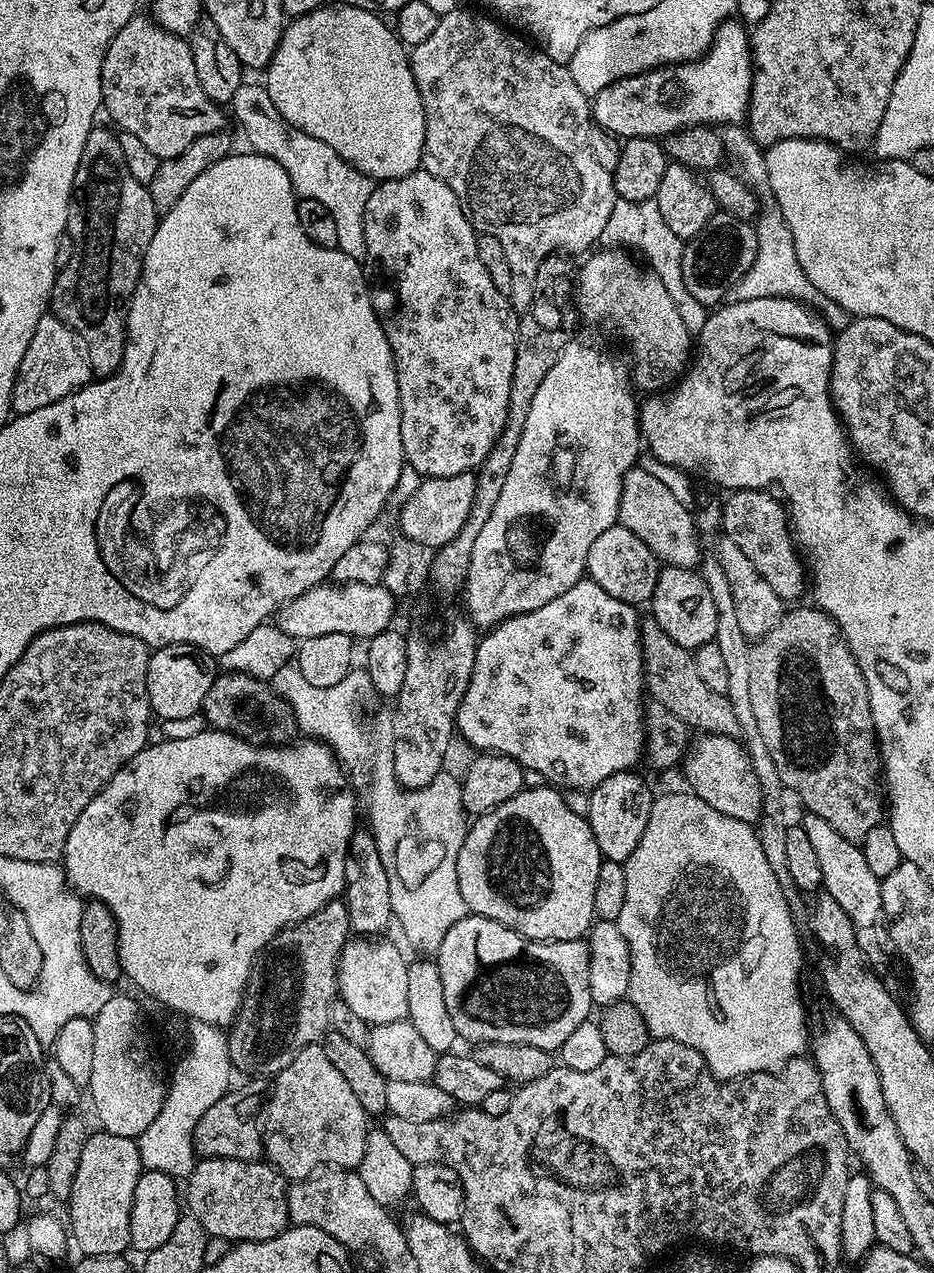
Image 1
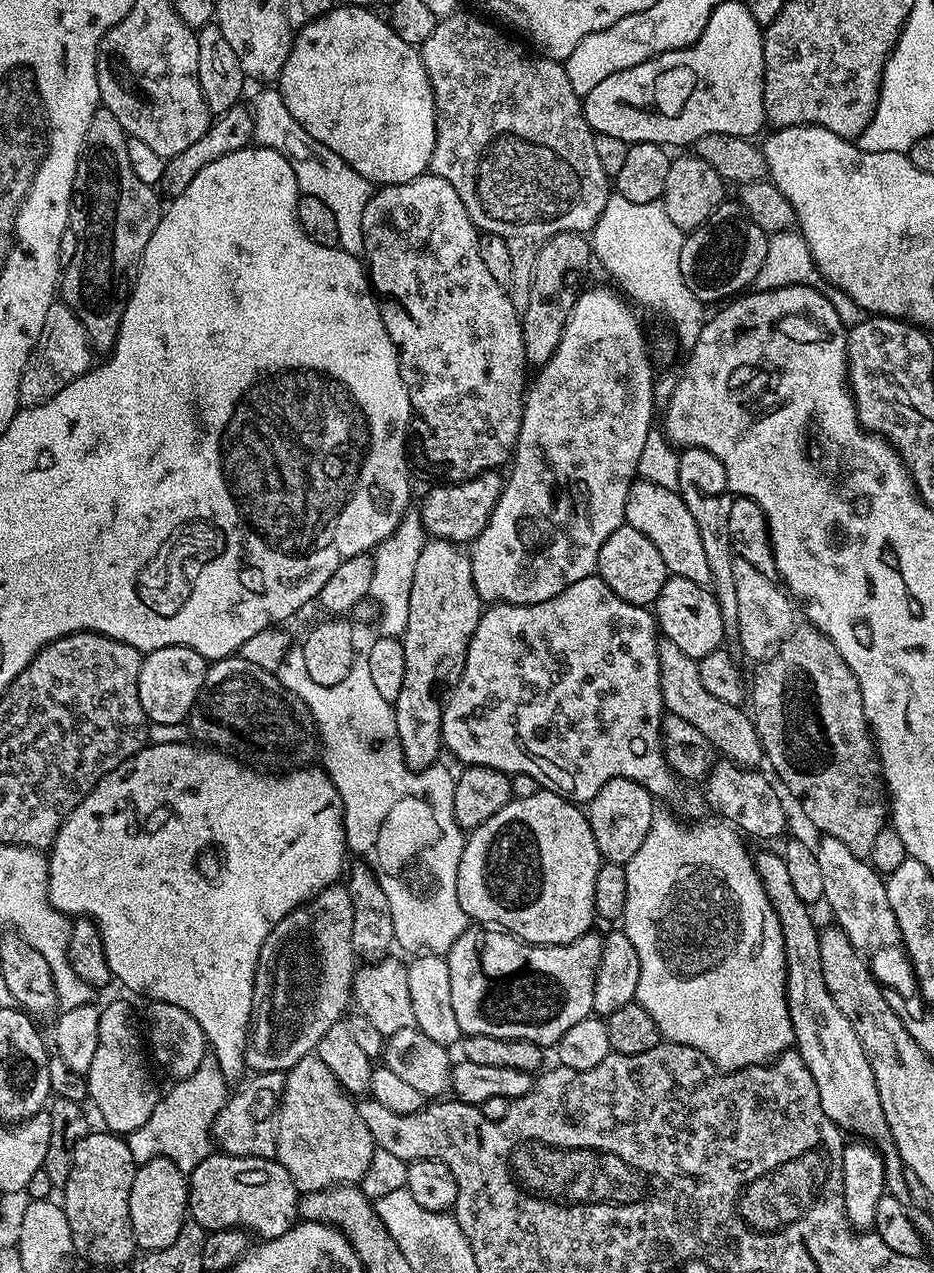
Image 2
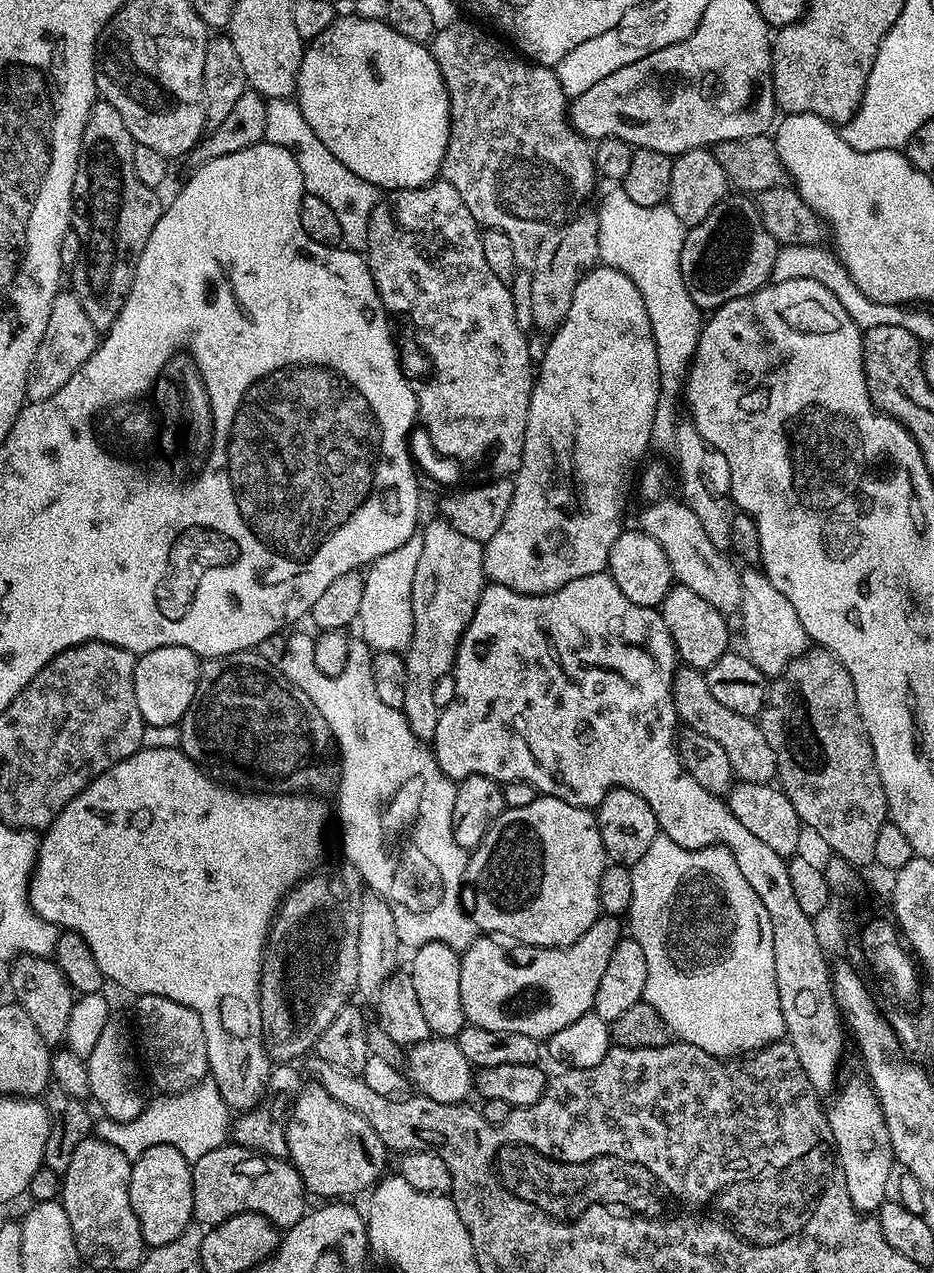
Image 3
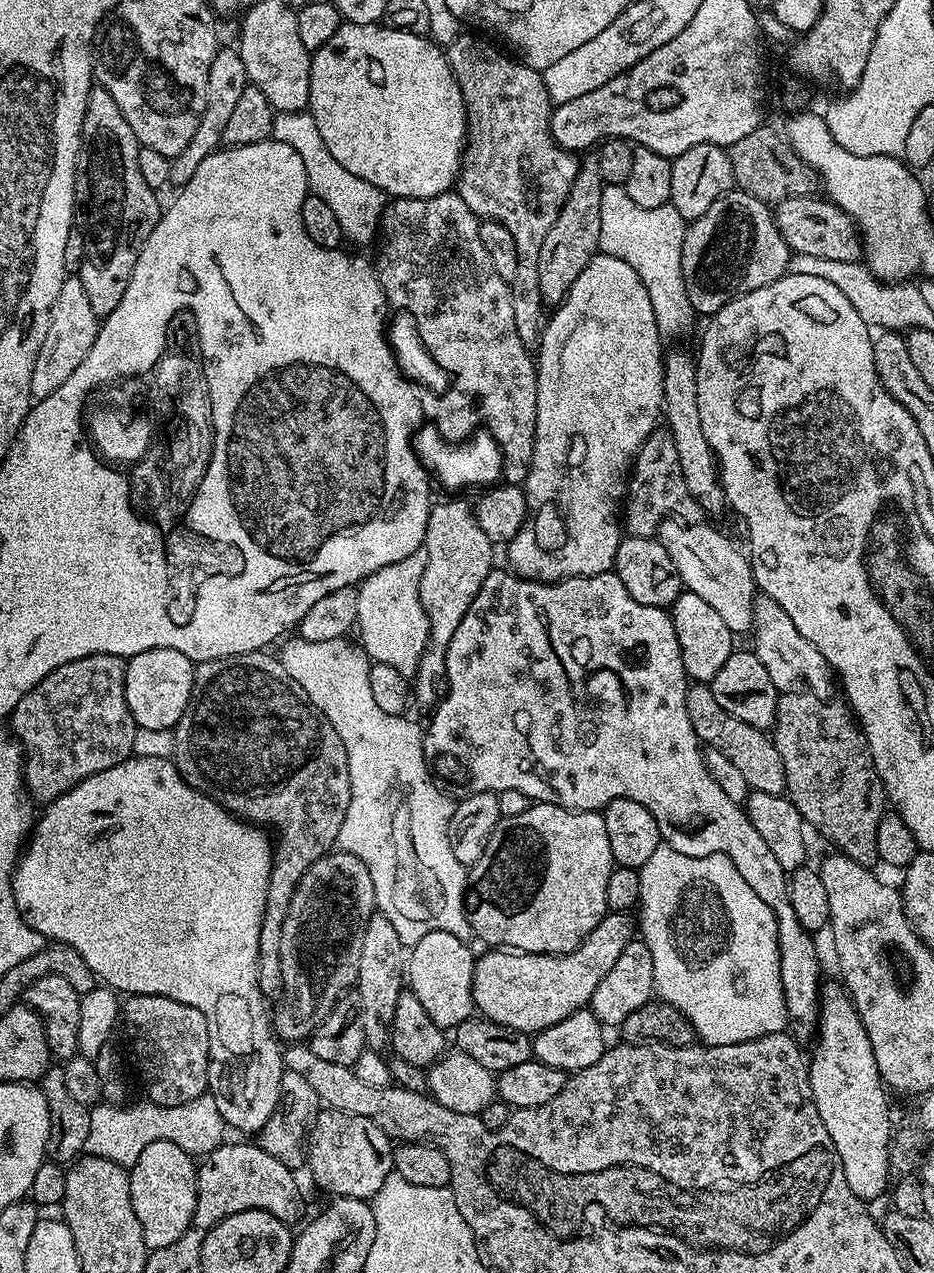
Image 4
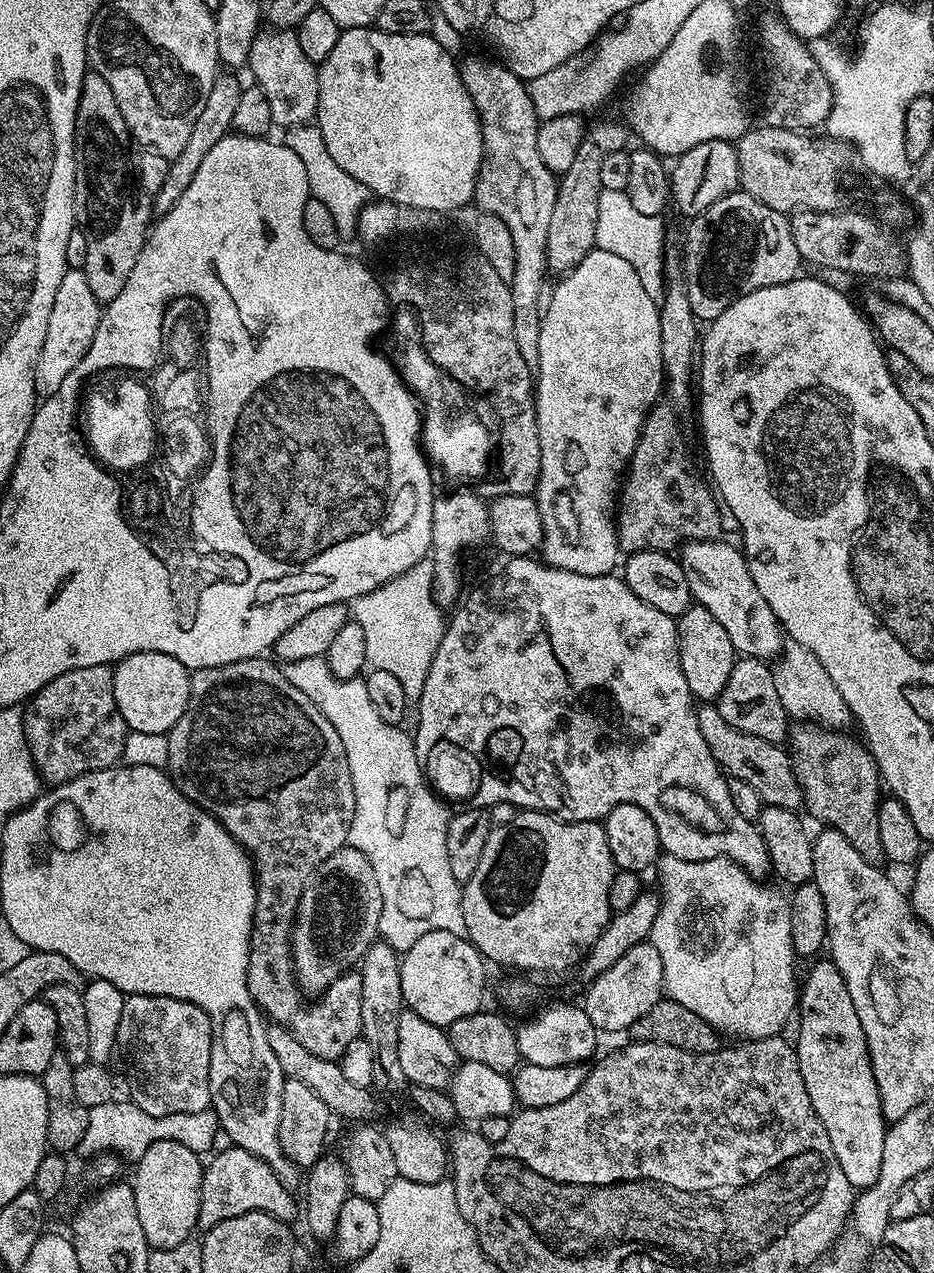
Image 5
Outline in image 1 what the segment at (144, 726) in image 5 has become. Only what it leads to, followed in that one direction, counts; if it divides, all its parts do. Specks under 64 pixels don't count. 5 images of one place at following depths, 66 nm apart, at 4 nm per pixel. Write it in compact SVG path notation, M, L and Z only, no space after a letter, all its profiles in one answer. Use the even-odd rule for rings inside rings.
M164 644L148 657L146 690L153 717L161 721L190 718L203 709L206 694L218 675L217 657L193 644Z

